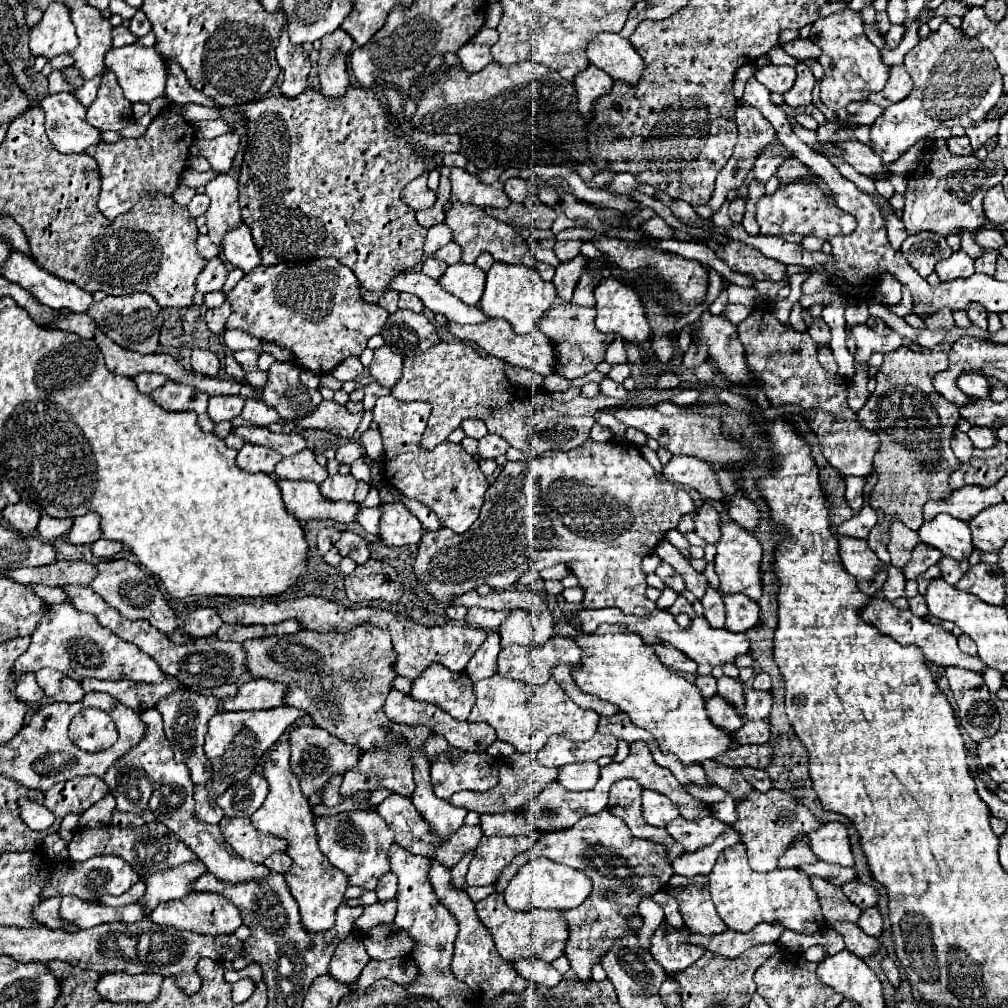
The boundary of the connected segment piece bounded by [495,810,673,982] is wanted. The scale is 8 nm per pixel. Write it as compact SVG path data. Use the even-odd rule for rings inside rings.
M609 810L585 816L573 828L561 830L557 834L545 834L543 838L539 838L527 852L511 860L501 878L497 878L495 890L503 892L509 880L515 876L517 868L533 860L535 856L545 856L555 862L577 868L593 880L593 890L589 898L585 898L581 906L571 908L563 914L563 918L569 924L569 940L565 946L565 956L571 964L571 970L577 974L581 982L589 982L591 968L601 962L601 954L605 954L609 946L617 942L617 938L623 938L629 930L633 930L633 934L641 930L643 918L639 916L637 908L641 898L659 892L673 876L673 868L665 846L635 838L625 826L625 822L613 816ZM621 862L643 862L643 864L625 866Z

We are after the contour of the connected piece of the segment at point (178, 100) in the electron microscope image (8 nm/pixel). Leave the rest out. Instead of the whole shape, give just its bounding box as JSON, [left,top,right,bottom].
[165,62,223,110]

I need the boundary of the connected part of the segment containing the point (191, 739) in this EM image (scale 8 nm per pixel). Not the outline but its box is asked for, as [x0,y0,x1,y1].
[157,690,219,786]

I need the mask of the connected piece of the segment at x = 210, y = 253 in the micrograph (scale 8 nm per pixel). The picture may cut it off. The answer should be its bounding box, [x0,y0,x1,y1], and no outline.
[197,234,219,260]

